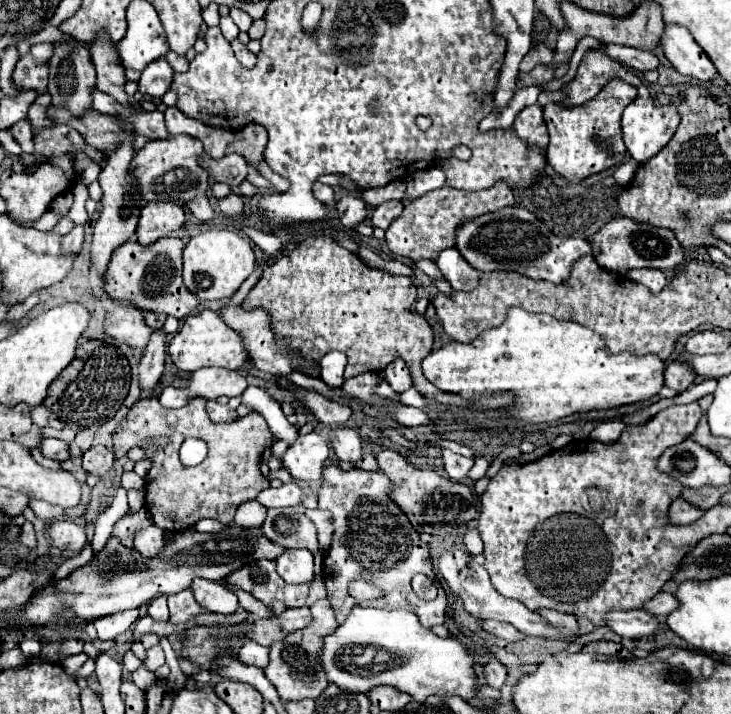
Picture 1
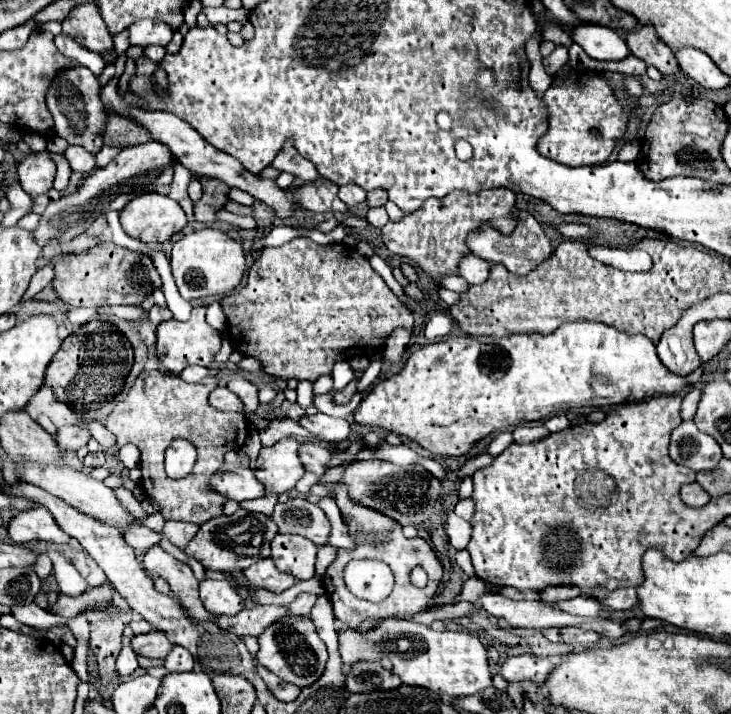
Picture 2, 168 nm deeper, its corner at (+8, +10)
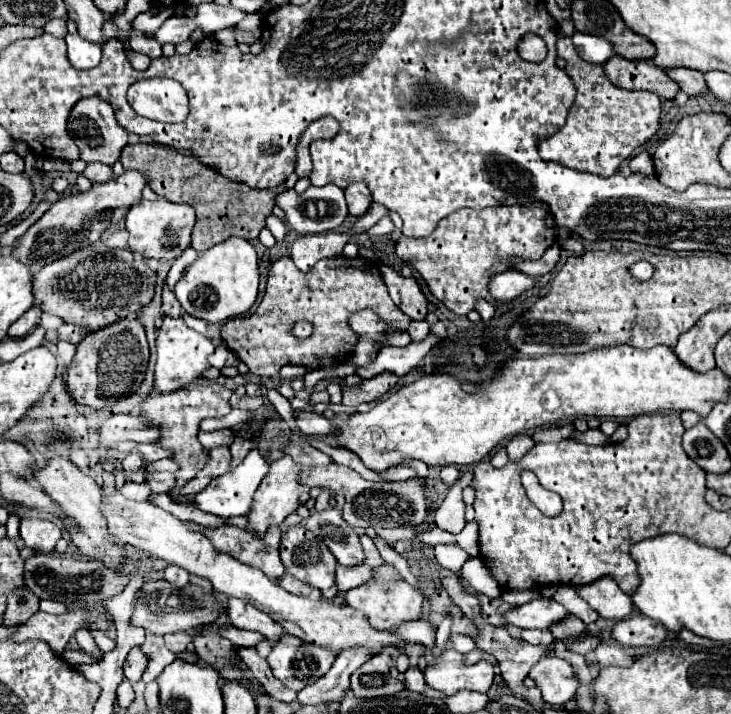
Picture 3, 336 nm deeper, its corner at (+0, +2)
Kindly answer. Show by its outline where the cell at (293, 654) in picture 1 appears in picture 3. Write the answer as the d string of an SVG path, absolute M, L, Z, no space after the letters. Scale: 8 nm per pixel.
M287 635L273 645L271 655L267 657L273 675L293 691L301 691L315 683L331 669L333 661L335 655L329 649L319 649L293 635Z

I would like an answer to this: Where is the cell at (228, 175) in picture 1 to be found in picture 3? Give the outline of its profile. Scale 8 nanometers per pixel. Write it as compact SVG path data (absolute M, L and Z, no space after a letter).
M325 185L325 187L309 187L305 193L297 193L295 189L287 189L277 197L277 205L285 211L287 223L301 235L313 235L313 233L327 233L331 229L337 229L345 217L347 217L347 203L343 197L343 191L337 185Z

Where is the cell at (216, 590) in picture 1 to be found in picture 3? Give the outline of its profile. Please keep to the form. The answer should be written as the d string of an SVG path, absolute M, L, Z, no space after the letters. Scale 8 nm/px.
M231 597L227 613L229 613L229 619L235 627L257 631L265 639L269 639L271 643L281 641L281 637L285 635L285 629L281 625L277 625L277 621L267 617L267 613L261 613L259 609L253 609L253 605L249 605L247 601Z

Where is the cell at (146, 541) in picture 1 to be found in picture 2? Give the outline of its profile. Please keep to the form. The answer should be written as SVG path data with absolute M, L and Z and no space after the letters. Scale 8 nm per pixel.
M161 545L149 547L143 553L141 563L149 575L163 577L169 581L171 591L179 597L179 603L189 611L189 615L195 621L209 619L209 611L205 611L201 599L199 599L199 593L197 593L199 581L193 577L193 571L187 563L181 563L175 557L171 557L169 553L165 553L161 549Z

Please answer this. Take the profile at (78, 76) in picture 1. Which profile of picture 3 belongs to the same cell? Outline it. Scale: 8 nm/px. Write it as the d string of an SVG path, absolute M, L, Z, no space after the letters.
M89 97L79 101L73 107L67 127L69 127L69 135L77 141L77 147L81 149L81 159L87 163L99 161L103 165L113 167L119 161L123 147L129 143L129 133L117 123L113 115L113 107L109 107L109 103L105 103L99 97Z

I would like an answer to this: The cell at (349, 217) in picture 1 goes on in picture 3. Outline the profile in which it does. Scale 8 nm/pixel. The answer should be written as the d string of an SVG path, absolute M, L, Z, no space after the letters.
M351 183L345 189L345 199L347 199L347 205L349 205L349 213L353 217L365 215L367 209L369 209L369 205L373 203L371 193L369 193L369 189L367 189L365 183Z

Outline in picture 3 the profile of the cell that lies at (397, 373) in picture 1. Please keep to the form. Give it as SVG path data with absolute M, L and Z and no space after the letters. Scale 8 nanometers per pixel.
M423 319L423 321L411 321L407 333L411 335L413 341L421 341L421 339L425 339L427 333L429 333L429 323L427 323L427 319Z

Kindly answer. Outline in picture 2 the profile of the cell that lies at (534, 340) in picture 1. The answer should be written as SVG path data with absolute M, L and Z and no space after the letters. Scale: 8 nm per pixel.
M569 321L561 327L557 327L553 333L543 335L543 333L515 333L509 337L455 337L455 335L447 335L443 341L439 343L431 343L431 345L423 345L417 351L411 353L411 357L407 359L405 367L401 373L393 375L391 379L383 379L377 381L373 385L373 389L369 391L369 395L365 395L365 399L361 401L357 413L355 413L355 421L365 425L365 427L379 427L379 429L387 429L405 437L411 437L413 441L417 441L421 447L429 449L435 455L465 455L475 441L487 437L493 431L511 427L511 425L519 425L525 421L537 421L537 419L545 419L551 413L557 411L567 411L573 407L609 407L609 405L621 405L621 403L635 403L641 401L645 397L651 395L669 395L669 393L679 393L685 387L685 379L671 373L669 369L665 369L657 357L655 345L651 343L651 339L647 339L645 335L627 335L621 333L605 323L597 323L597 321Z

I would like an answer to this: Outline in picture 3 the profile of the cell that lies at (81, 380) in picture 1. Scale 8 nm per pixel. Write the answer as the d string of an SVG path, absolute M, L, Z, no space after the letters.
M121 319L97 333L85 335L85 339L77 345L77 353L69 365L67 387L79 405L93 409L113 407L139 389L147 371L147 361L149 343L145 327L137 319Z

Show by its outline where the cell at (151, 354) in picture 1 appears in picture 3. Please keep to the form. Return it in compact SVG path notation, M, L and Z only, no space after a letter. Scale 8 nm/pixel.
M167 283L163 285L163 315L181 315L181 305L177 301L177 297L171 293L171 289L167 287Z

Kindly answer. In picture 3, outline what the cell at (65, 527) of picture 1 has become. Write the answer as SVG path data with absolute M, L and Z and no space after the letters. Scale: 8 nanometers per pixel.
M23 517L19 535L25 545L35 549L37 553L51 553L55 549L55 543L61 539L61 527L47 519Z

